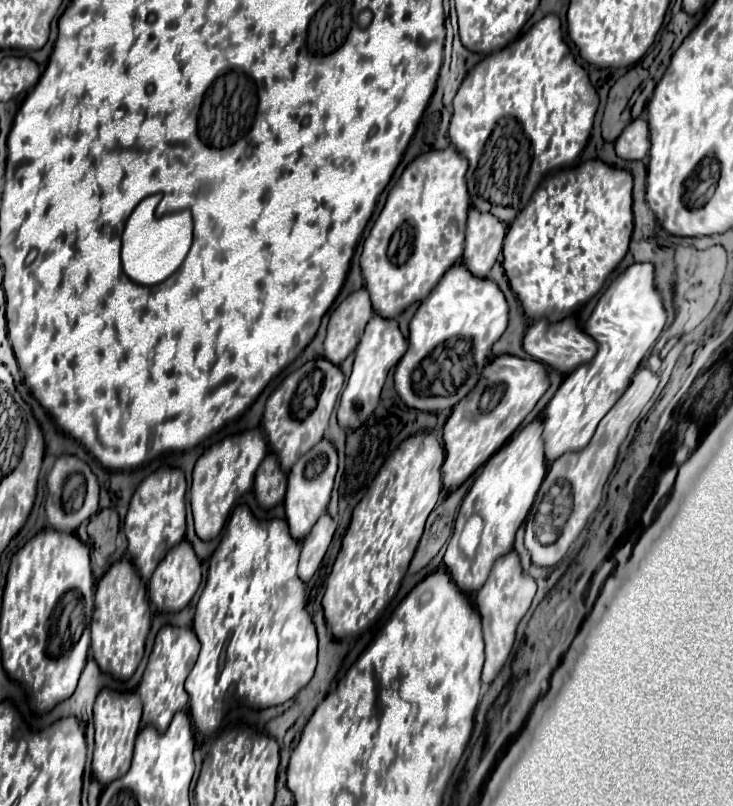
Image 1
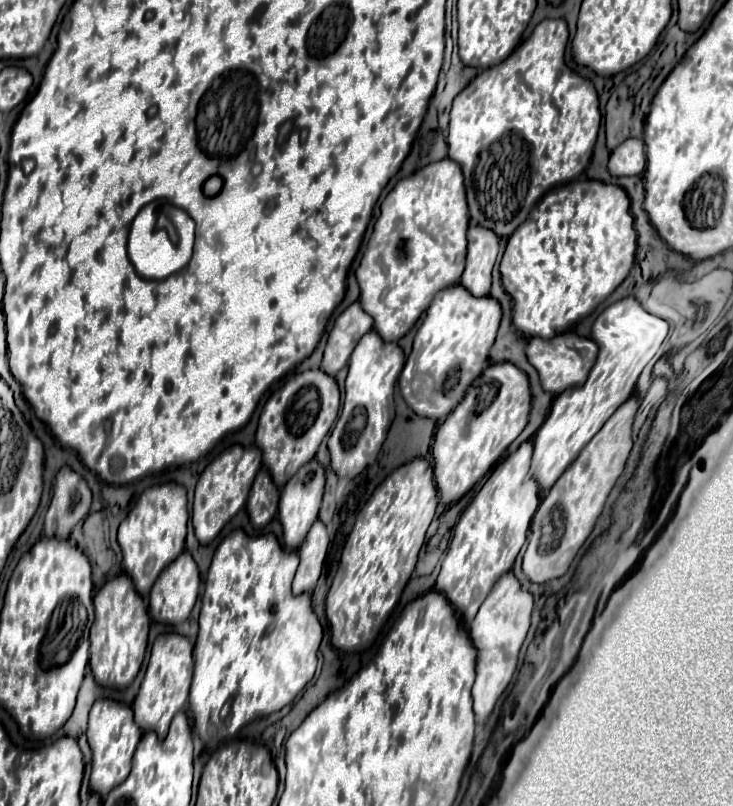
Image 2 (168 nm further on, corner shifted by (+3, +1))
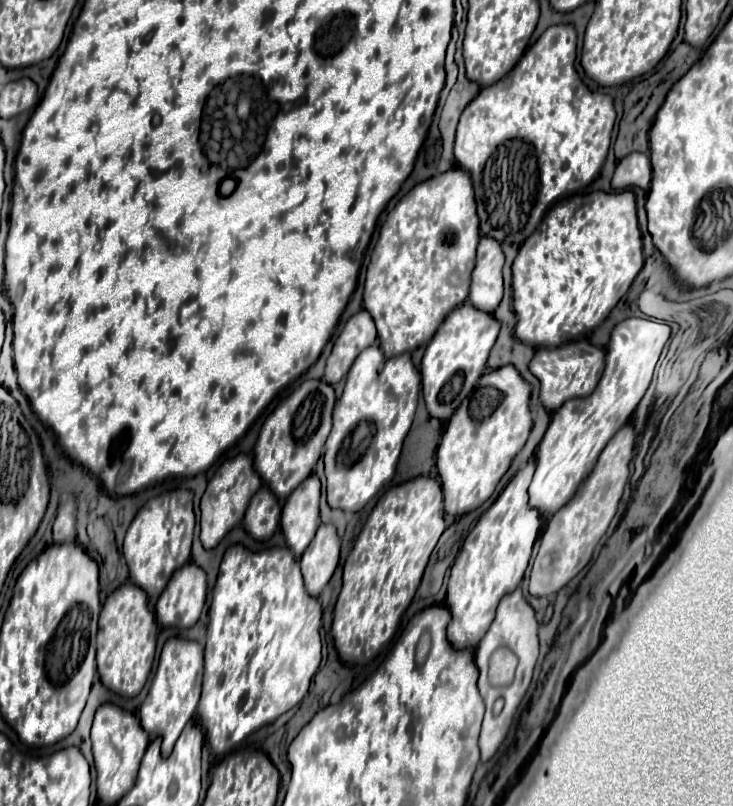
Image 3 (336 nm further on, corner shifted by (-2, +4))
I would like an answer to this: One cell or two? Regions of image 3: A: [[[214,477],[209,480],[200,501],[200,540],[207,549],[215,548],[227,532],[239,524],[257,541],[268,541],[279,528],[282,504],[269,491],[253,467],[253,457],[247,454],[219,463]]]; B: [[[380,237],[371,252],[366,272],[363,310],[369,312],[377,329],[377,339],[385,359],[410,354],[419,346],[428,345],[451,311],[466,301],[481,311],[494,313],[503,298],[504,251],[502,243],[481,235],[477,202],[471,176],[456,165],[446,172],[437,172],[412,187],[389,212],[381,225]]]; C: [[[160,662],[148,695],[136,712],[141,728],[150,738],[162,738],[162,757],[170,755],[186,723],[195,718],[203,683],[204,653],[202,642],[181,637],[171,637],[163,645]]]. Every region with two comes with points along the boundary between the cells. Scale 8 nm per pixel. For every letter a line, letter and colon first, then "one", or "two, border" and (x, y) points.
A: two, border (263, 483), (251, 497), (245, 509), (242, 523)
B: two, border (481, 235), (478, 238), (476, 247), (467, 300)
C: one

